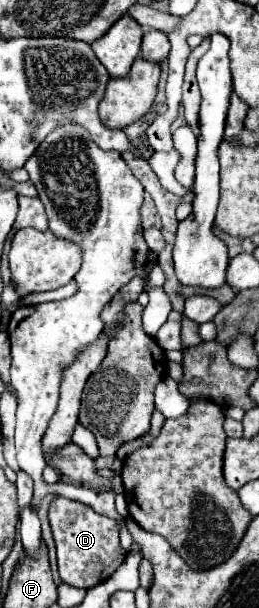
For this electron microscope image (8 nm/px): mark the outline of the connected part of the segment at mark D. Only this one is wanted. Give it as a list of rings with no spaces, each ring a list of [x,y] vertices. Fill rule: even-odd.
[[[55,497],[49,507],[49,521],[57,545],[59,577],[71,587],[91,589],[105,579],[109,579],[115,569],[125,559],[125,549],[119,541],[119,523],[105,515],[95,513],[91,507],[71,501],[65,497]]]

